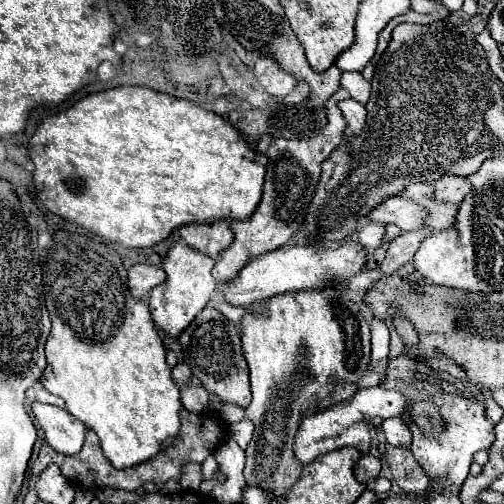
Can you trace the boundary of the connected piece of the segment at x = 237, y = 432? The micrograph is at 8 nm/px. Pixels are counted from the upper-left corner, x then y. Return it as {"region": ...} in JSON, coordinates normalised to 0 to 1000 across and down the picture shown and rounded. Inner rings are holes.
{"region":[[[484,831],[476,839],[456,843],[456,865],[474,883],[476,891],[488,891],[492,879],[500,875],[500,867],[504,867],[504,843],[500,843],[500,835]]]}

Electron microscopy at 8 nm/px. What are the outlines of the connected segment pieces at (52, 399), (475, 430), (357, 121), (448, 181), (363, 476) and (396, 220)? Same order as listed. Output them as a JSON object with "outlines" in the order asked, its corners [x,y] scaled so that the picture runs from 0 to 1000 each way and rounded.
{"outlines":[[[[89,770],[73,776],[71,794],[87,802],[103,802],[113,808],[121,808],[123,812],[129,810],[127,794],[111,784],[103,784],[101,780],[91,776]]],[[[770,752],[758,760],[766,772],[790,772],[794,780],[806,780],[810,788],[837,788],[837,792],[853,792],[861,796],[869,808],[873,808],[873,819],[885,835],[885,851],[873,867],[841,867],[833,851],[821,851],[817,863],[817,899],[821,899],[821,911],[833,919],[833,927],[841,931],[841,938],[869,958],[873,974],[877,978],[905,978],[917,970],[917,958],[921,950],[929,946],[929,931],[937,923],[937,903],[944,895],[956,895],[956,891],[972,891],[972,883],[980,879],[980,843],[964,831],[960,823],[960,808],[948,792],[929,792],[929,788],[917,788],[917,784],[893,784],[893,780],[881,780],[881,784],[865,784],[865,788],[853,788],[853,784],[841,784],[837,776],[798,760],[798,756],[786,756],[786,752]]],[[[687,196],[671,204],[683,236],[687,236],[687,256],[683,256],[683,272],[710,272],[726,248],[726,216],[722,208],[714,208],[702,196]]],[[[873,351],[861,367],[861,395],[873,403],[913,407],[925,383],[933,383],[933,363],[921,351]]],[[[726,903],[726,907],[718,907],[718,911],[706,919],[706,927],[702,927],[702,946],[710,950],[710,958],[734,962],[734,958],[746,950],[746,942],[754,938],[754,923],[758,923],[758,919],[754,919],[746,907]]],[[[770,391],[762,403],[742,411],[730,423],[730,438],[738,442],[758,442],[758,446],[786,446],[798,458],[821,458],[841,450],[841,431],[845,423],[817,399],[806,399],[798,391]]]]}

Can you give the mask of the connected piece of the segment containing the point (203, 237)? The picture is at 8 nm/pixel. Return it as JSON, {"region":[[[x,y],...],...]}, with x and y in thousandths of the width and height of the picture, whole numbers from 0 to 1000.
{"region":[[[433,435],[421,442],[377,442],[357,450],[357,470],[373,490],[385,490],[389,498],[405,498],[417,510],[429,510],[440,494],[448,494],[460,482],[460,454],[456,438]]]}

